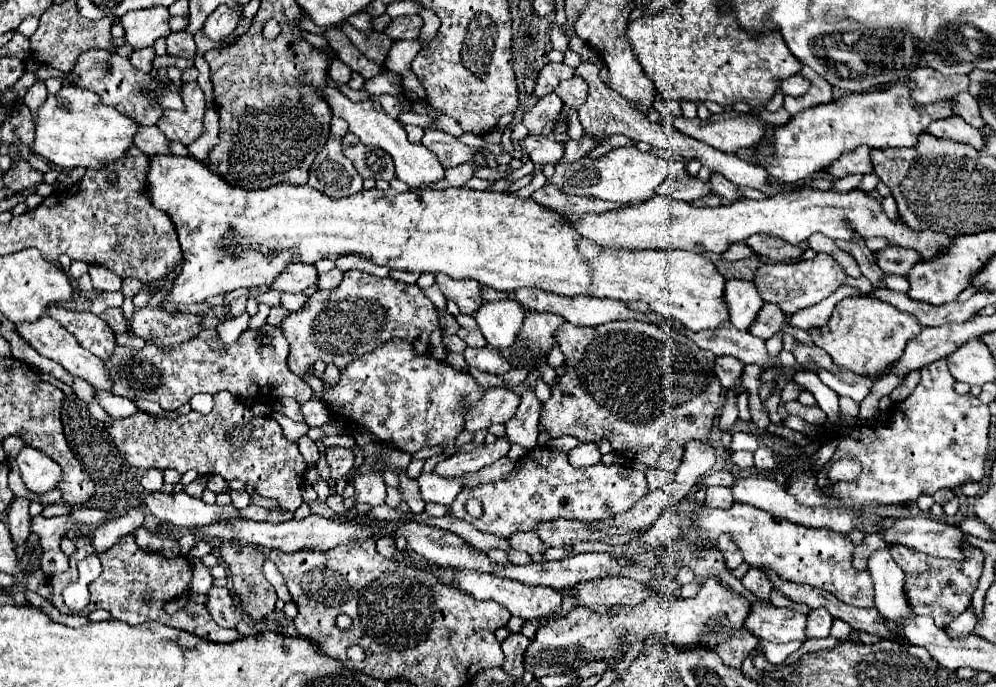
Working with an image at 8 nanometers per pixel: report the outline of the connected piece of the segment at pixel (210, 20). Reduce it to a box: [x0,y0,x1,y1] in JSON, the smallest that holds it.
[202,6,240,42]

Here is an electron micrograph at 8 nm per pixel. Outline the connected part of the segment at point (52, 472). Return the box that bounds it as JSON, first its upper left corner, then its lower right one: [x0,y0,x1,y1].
[16,446,62,494]

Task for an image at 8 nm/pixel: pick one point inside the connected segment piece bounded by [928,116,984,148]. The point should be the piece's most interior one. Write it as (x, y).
(956, 128)

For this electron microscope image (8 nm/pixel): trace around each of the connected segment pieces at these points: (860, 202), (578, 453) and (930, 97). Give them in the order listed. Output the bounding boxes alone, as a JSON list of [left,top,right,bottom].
[[568,188,954,260],[568,442,602,468],[910,68,968,106]]

